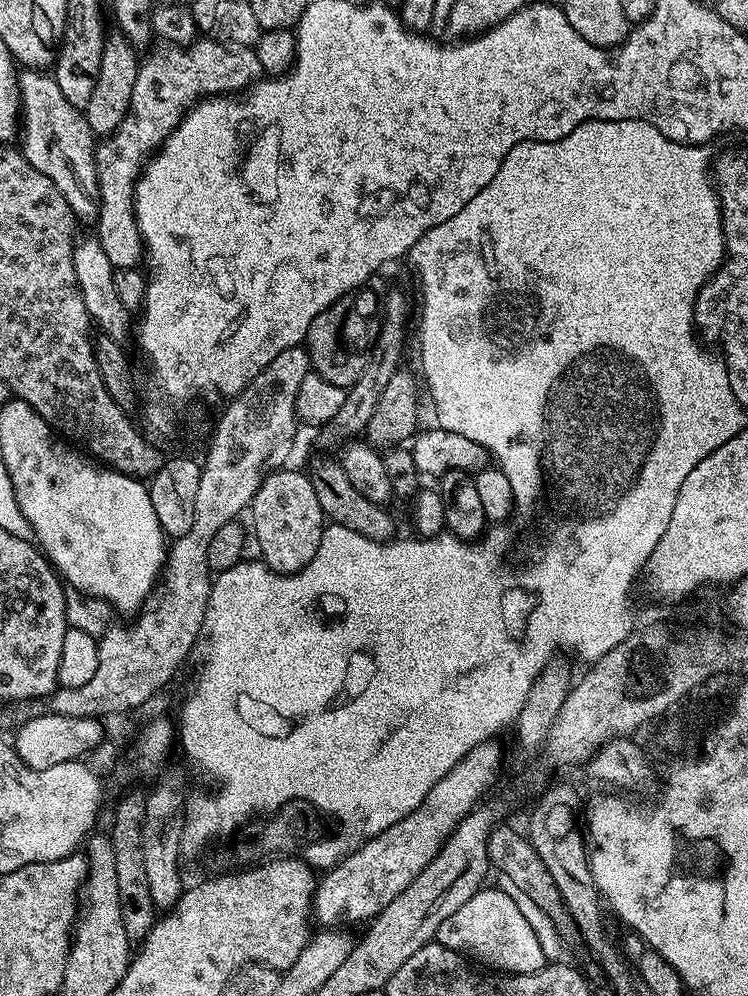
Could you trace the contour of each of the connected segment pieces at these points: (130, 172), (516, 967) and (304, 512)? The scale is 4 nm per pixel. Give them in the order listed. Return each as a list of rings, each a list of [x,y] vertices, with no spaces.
[[[197,38],[191,44],[183,46],[161,43],[160,48],[153,47],[147,53],[149,56],[145,55],[140,61],[138,78],[134,78],[134,94],[130,94],[130,110],[126,110],[126,118],[122,118],[122,126],[118,126],[118,130],[114,130],[109,136],[103,137],[95,147],[100,212],[94,221],[94,227],[96,227],[94,235],[96,241],[102,246],[106,258],[110,258],[112,267],[115,269],[136,268],[141,263],[142,245],[140,231],[136,228],[136,211],[134,210],[136,181],[140,179],[144,165],[164,143],[164,137],[174,131],[185,114],[191,108],[195,108],[201,100],[209,96],[243,93],[265,75],[262,62],[258,62],[255,47],[238,48],[229,46],[216,38],[208,39],[212,38]]]
[[[481,887],[479,892],[470,898],[470,902],[462,902],[442,926],[438,926],[435,943],[446,946],[473,961],[481,960],[481,965],[500,974],[530,974],[545,967],[542,946],[538,946],[538,934],[526,922],[522,910],[518,910],[518,902],[503,888]]]
[[[285,466],[269,472],[250,505],[250,532],[254,537],[254,544],[260,547],[259,559],[273,572],[280,572],[284,576],[301,572],[312,561],[314,554],[318,554],[326,527],[326,517],[318,502],[318,494],[314,494],[311,479],[305,473],[303,476],[290,469],[291,467]]]

